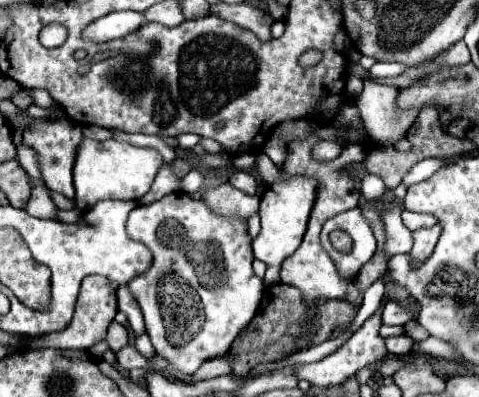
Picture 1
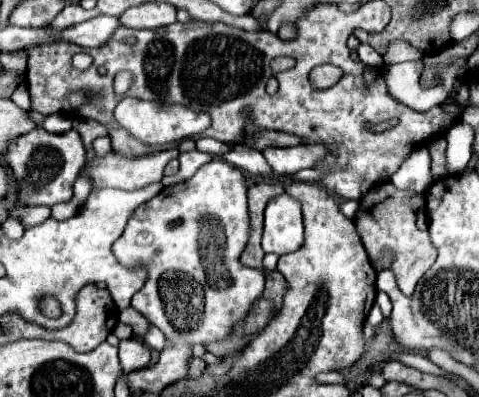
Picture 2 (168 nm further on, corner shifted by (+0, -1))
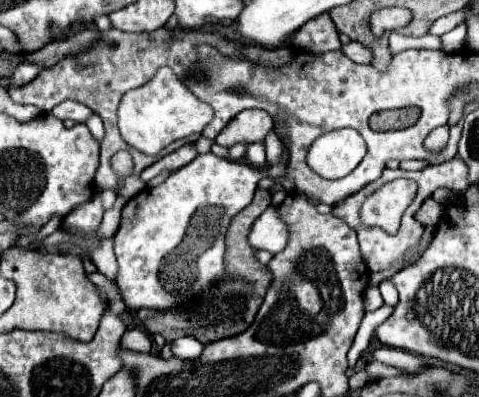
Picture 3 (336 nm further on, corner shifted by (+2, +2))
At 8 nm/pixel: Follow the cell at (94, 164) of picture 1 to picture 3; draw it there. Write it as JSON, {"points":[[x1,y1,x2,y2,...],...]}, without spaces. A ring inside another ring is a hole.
{"points":[[185,144,185,146,181,146,179,150,175,150,175,152,167,154,167,156,163,156,161,160,157,160,153,166,145,168,143,174,141,174,141,180,149,182,151,178,159,176,163,170,167,170,167,172,175,172,175,170,183,168,185,164,189,164,195,156,197,156,195,144]]}

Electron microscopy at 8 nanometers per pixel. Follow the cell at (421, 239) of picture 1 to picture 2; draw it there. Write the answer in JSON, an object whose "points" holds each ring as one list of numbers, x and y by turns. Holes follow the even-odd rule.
{"points":[[391,183,387,185,375,185,365,197,361,197,361,205,355,217,355,225,359,229,359,235,363,237,363,245,375,261,383,249,391,249,395,253,395,261,391,263,391,269,395,271,397,285,405,295,411,295,423,273,435,263,435,247,431,245,429,233,417,229,415,221,411,221,411,207,407,205,411,193,397,191]]}

